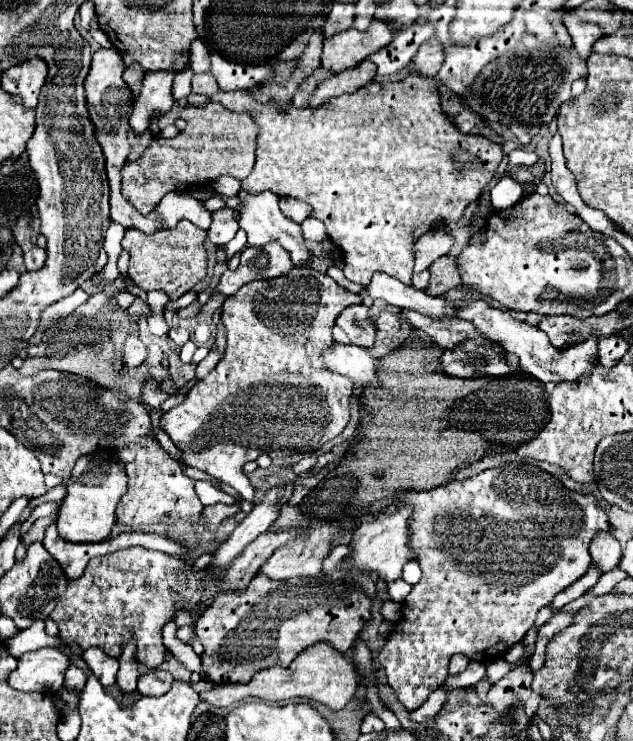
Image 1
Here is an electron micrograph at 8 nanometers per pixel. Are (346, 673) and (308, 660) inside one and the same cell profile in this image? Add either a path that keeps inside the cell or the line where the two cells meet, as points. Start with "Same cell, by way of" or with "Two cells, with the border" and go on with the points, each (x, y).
Same cell, by way of (327, 666)

